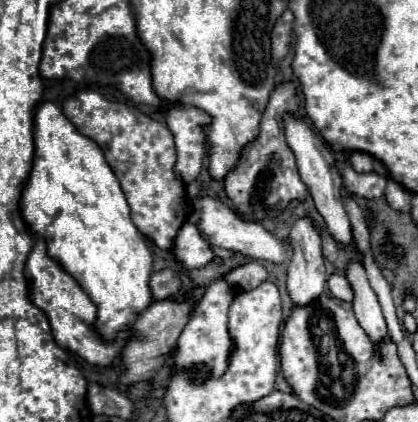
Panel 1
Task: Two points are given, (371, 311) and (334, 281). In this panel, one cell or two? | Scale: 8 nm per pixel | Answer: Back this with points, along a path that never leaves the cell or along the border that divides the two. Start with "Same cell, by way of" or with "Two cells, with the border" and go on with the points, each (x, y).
Two cells, with the border (343, 272), (345, 278), (347, 279), (347, 282), (349, 282), (351, 290), (353, 291), (352, 301), (350, 301), (349, 304)

